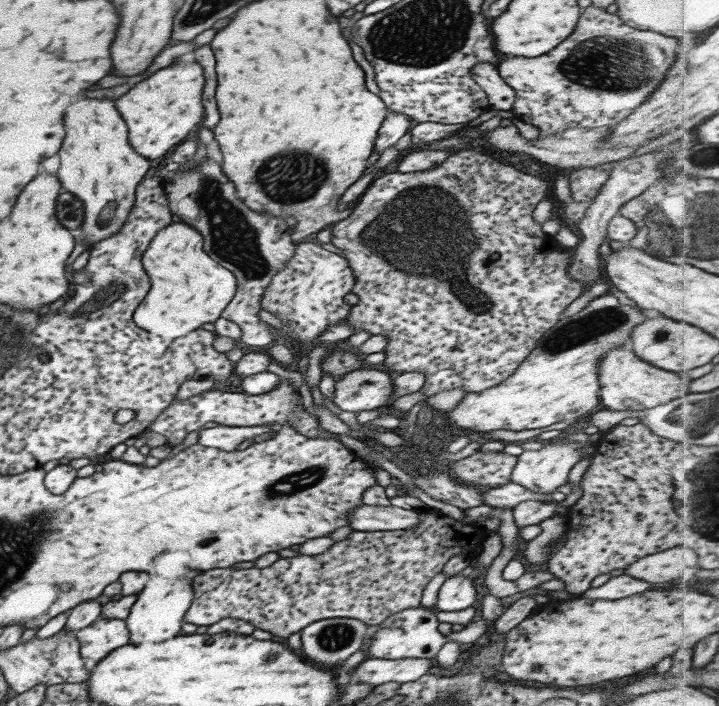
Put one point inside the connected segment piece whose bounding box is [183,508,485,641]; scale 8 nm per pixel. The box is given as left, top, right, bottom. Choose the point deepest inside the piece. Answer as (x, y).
(368, 576)

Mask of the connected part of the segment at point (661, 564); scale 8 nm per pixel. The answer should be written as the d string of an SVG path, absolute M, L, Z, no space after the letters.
M667 548L661 552L651 553L635 560L623 569L623 574L631 578L639 578L645 582L673 582L675 578L681 580L695 580L699 572L699 556L693 548Z

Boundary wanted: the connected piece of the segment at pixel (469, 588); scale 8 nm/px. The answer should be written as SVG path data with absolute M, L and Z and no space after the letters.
M455 575L443 581L437 591L433 609L441 612L465 610L475 602L475 588L467 576Z

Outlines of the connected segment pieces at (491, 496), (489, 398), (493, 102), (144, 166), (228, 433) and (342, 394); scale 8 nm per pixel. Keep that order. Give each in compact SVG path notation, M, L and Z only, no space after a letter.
M509 481L504 485L497 485L495 488L484 489L483 504L487 504L495 510L499 507L513 508L513 505L526 500L553 502L550 493L535 492Z
M606 292L599 297L595 297L587 302L587 306L569 316L560 318L549 330L545 331L537 341L535 347L527 354L527 357L515 367L515 372L509 374L507 378L499 384L487 387L477 393L465 393L459 403L449 411L445 411L445 422L463 430L463 432L491 432L491 430L518 430L523 433L525 430L535 430L543 428L555 422L579 419L582 415L587 415L601 408L598 394L599 382L597 382L597 361L599 357L609 351L611 347L617 345L627 346L630 342L631 328L639 324L643 316L631 308L631 303L621 303L615 294Z
M477 61L471 67L471 78L485 92L487 102L495 110L510 110L515 92L499 76L495 62Z
M101 98L101 100L75 102L75 106L67 108L63 122L67 132L56 152L59 156L56 178L61 190L75 196L82 205L83 222L81 222L81 236L77 240L81 240L88 250L91 244L114 236L123 226L129 210L133 207L136 187L143 181L143 176L149 168L149 161L129 148L127 126L123 126L123 120L119 118L119 114L115 114L113 100Z
M221 426L199 428L198 444L222 452L232 452L243 440L276 431L275 426Z
M379 367L347 372L335 380L331 401L345 412L389 406L393 400L393 376Z

